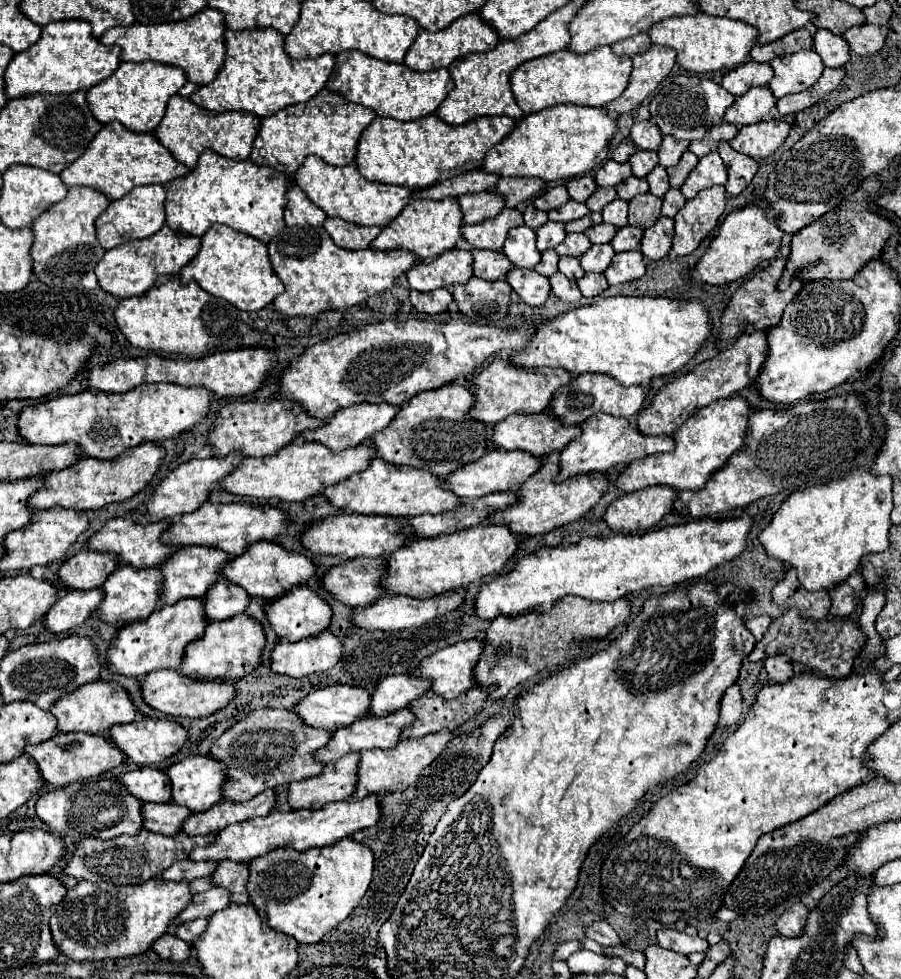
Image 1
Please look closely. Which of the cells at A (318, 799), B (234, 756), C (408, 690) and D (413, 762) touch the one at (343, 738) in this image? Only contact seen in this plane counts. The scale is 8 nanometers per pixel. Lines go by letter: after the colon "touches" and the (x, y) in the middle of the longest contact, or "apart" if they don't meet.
A: touches (342, 757)
B: touches (320, 749)
C: touches (388, 713)
D: touches (381, 748)

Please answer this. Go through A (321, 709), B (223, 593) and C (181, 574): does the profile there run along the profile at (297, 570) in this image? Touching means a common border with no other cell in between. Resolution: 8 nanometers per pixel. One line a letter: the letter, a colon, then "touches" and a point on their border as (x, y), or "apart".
A: apart
B: touches (237, 585)
C: touches (223, 567)

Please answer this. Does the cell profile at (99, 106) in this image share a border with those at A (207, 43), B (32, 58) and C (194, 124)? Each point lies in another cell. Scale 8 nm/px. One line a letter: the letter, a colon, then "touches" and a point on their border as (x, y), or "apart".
A: touches (159, 62)
B: touches (105, 78)
C: touches (164, 111)

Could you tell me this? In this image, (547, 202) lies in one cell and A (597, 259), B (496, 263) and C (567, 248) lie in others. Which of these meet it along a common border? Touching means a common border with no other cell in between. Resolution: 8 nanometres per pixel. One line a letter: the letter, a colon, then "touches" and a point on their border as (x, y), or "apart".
A: apart
B: apart
C: apart

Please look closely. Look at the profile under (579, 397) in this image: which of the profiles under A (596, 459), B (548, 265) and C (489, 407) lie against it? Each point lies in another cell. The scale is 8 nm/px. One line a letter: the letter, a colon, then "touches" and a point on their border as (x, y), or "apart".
A: touches (607, 413)
B: apart
C: touches (557, 389)

